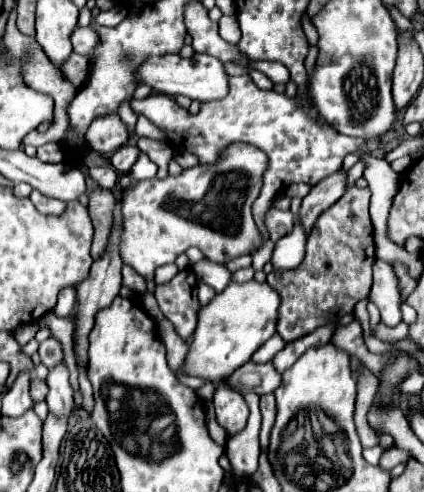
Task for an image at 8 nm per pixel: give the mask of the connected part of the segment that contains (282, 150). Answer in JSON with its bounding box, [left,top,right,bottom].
[135,76,367,242]

